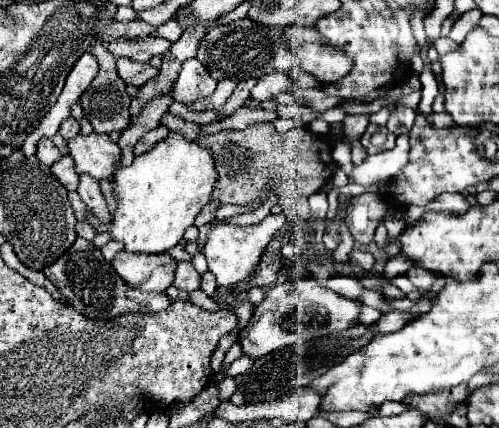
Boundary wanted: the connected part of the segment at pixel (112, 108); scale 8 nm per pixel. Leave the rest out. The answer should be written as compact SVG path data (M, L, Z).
M94 43L88 53L92 53L98 63L100 71L86 89L86 93L80 97L80 105L84 109L86 119L90 121L92 129L96 133L112 133L112 131L122 131L128 127L128 93L126 93L126 83L118 77L116 73L116 57L112 57L102 43Z

